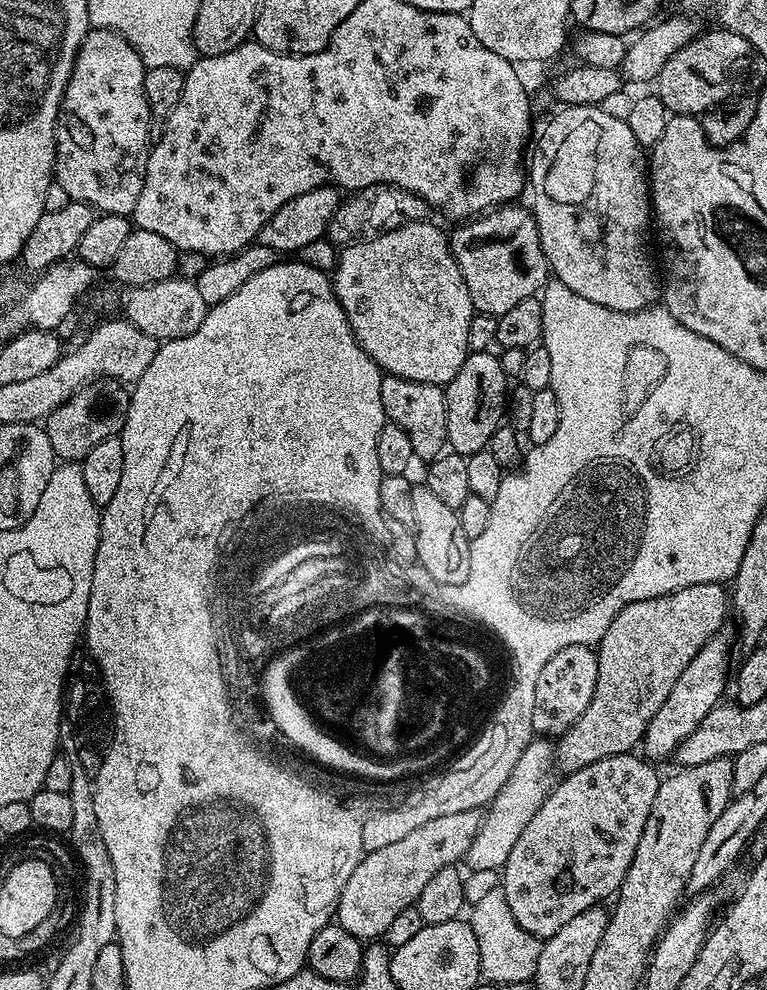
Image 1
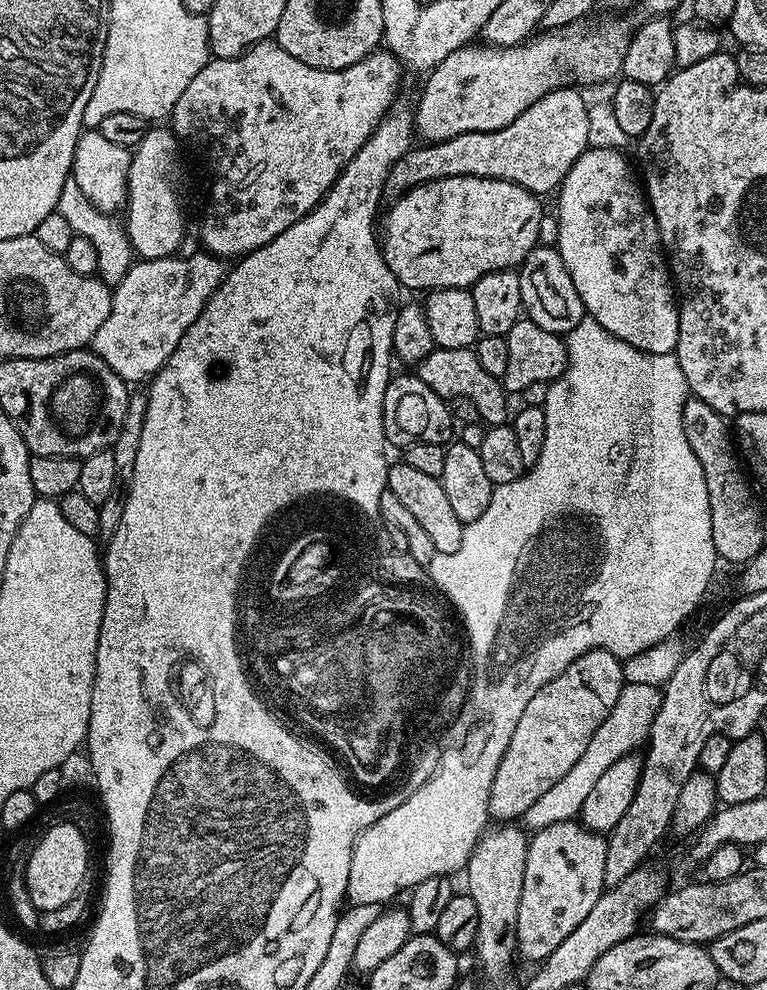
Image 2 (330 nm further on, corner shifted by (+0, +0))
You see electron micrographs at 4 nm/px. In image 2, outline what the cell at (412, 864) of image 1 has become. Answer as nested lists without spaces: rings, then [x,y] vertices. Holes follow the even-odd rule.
[[[599,648],[570,662],[570,666],[566,666],[566,670],[558,674],[558,678],[546,682],[546,686],[542,686],[542,690],[538,690],[538,694],[534,694],[534,698],[526,702],[526,711],[522,718],[518,718],[518,727],[510,738],[510,746],[506,746],[502,762],[498,762],[498,774],[494,774],[494,782],[490,786],[488,815],[493,821],[519,821],[526,810],[530,810],[530,806],[534,806],[534,802],[538,802],[538,798],[542,798],[542,794],[546,794],[546,790],[550,790],[550,786],[558,782],[558,778],[563,778],[572,769],[574,762],[582,758],[594,730],[598,730],[598,726],[606,722],[606,714],[614,710],[614,702],[618,702],[618,694],[622,694],[624,685],[621,657]]]

